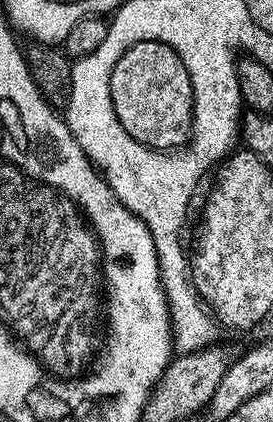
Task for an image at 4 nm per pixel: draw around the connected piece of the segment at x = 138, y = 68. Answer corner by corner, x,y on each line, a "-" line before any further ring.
142,41
134,44
126,54
120,58
118,65
114,65
114,73
110,73
110,97
114,101
114,113
139,143
155,144
160,130
168,123
168,95
191,96
192,86
190,85
190,73
186,73
186,65
182,65
182,57
170,45
158,41

